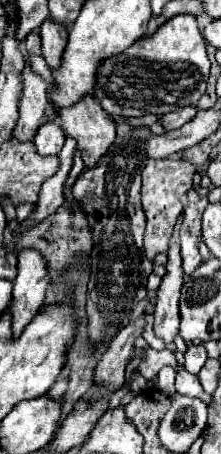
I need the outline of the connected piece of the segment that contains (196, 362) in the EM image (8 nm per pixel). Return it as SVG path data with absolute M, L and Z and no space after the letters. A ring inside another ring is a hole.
M190 344L188 350L184 352L184 368L190 372L190 374L198 374L198 370L204 366L204 346L198 344Z

